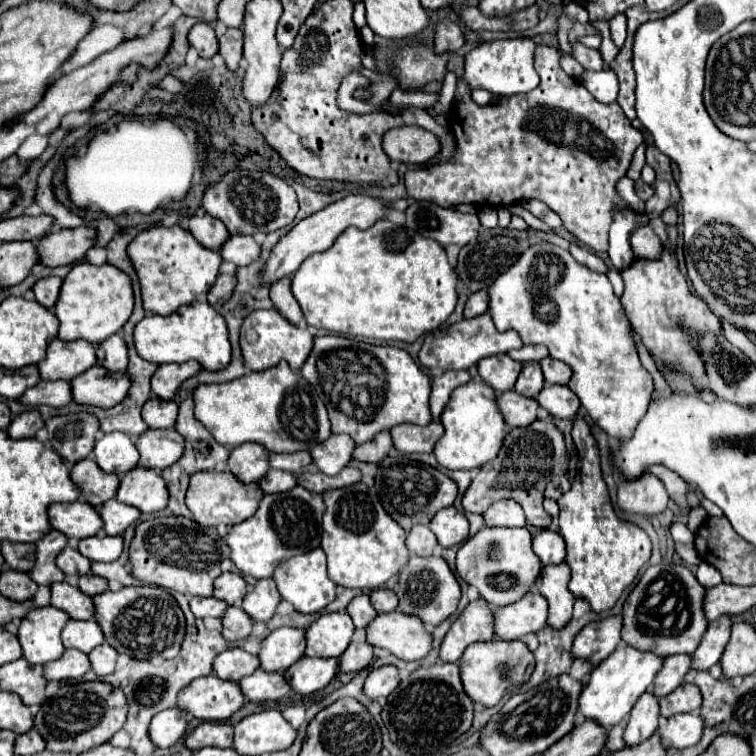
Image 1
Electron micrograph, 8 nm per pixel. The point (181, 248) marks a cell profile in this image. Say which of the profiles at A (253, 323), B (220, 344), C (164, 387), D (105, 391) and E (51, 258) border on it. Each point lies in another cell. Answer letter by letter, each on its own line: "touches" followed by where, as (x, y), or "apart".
A: apart
B: touches (175, 310)
C: apart
D: apart
E: apart

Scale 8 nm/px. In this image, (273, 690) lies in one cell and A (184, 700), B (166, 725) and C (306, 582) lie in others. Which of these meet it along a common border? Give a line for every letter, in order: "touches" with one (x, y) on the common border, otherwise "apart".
A: touches (241, 692)
B: apart
C: apart

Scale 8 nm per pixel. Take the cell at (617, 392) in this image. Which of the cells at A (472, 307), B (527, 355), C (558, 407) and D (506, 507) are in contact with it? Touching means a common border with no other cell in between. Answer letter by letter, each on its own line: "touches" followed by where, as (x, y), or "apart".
A: touches (488, 300)
B: touches (541, 344)
C: touches (576, 395)
D: apart

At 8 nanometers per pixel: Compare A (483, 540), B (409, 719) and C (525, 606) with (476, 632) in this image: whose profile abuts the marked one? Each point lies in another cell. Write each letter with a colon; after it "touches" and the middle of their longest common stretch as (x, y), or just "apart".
A: touches (486, 602)
B: touches (447, 662)
C: touches (492, 623)

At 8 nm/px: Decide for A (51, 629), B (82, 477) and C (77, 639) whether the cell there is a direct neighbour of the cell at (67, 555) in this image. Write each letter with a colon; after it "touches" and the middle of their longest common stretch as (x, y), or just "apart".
A: apart
B: apart
C: apart

